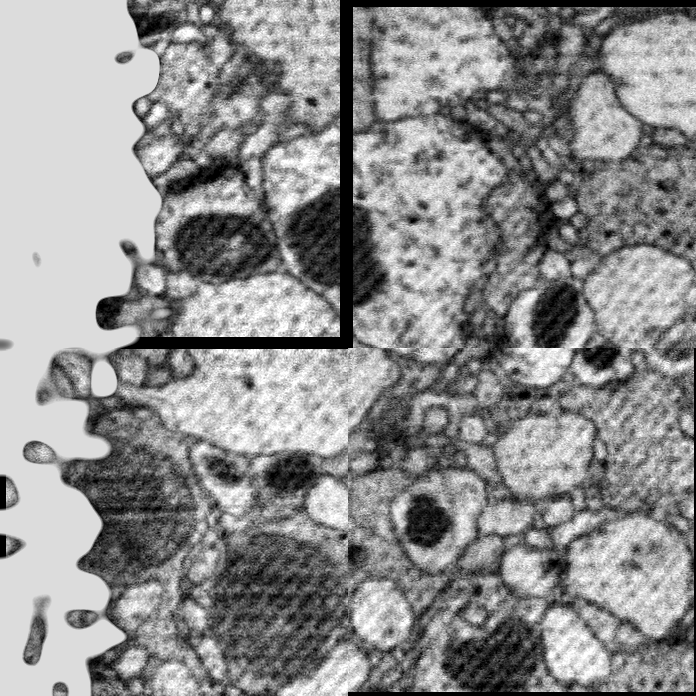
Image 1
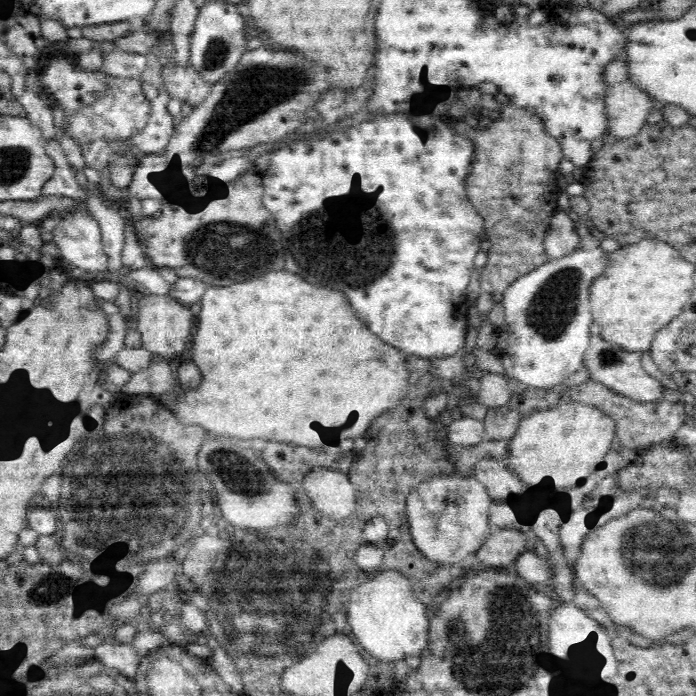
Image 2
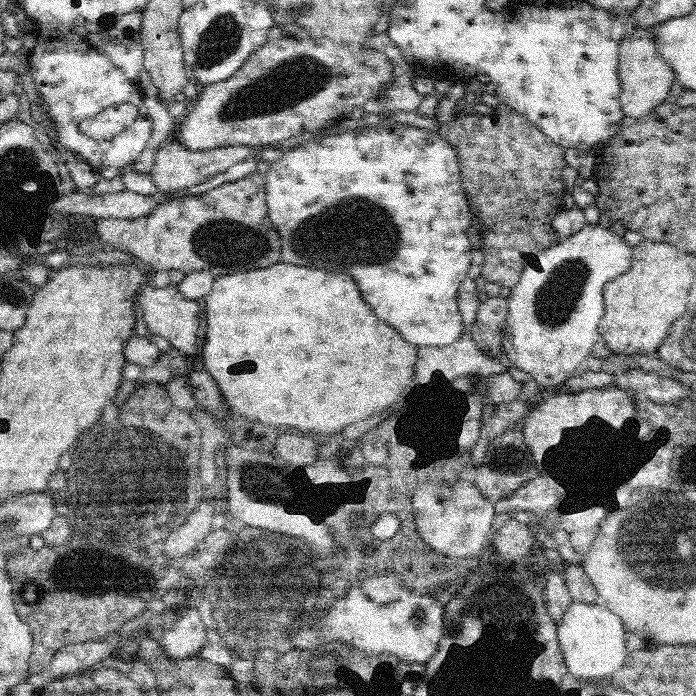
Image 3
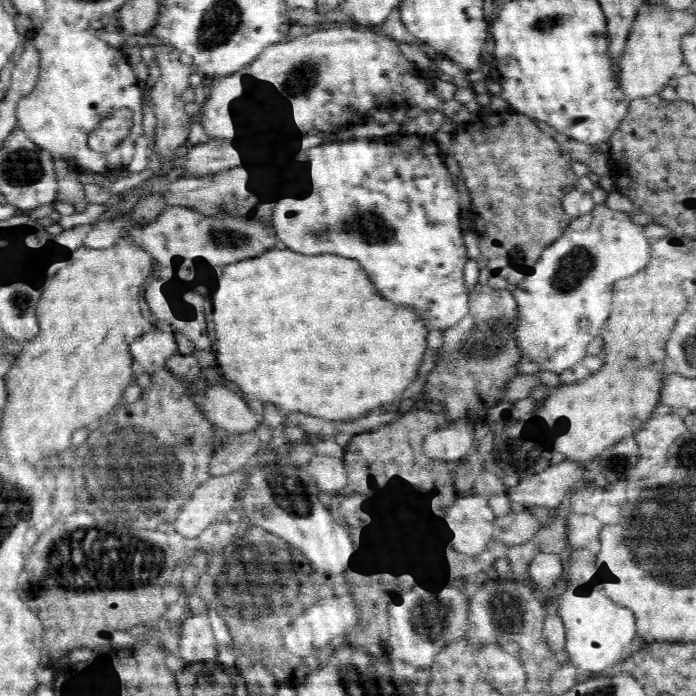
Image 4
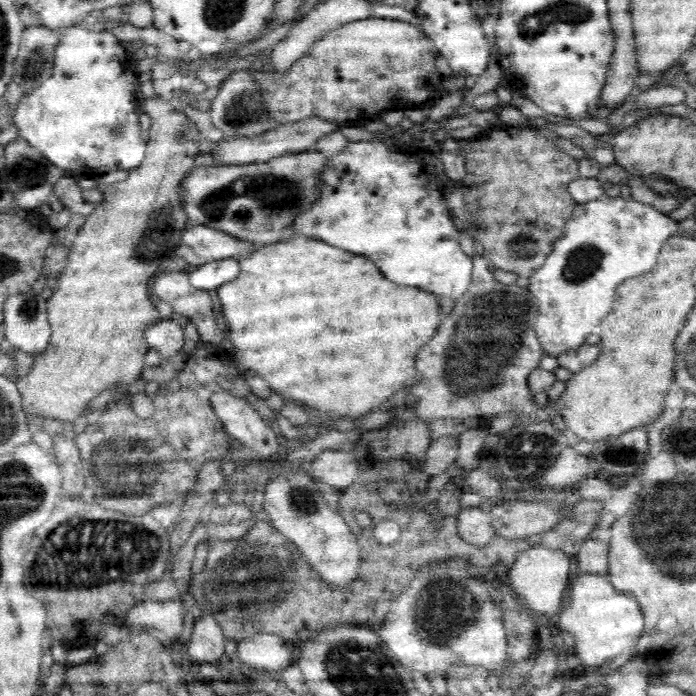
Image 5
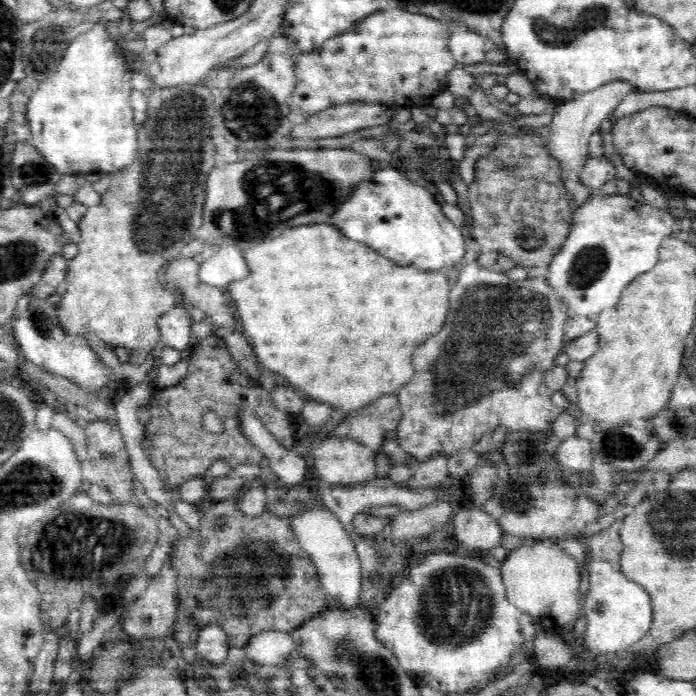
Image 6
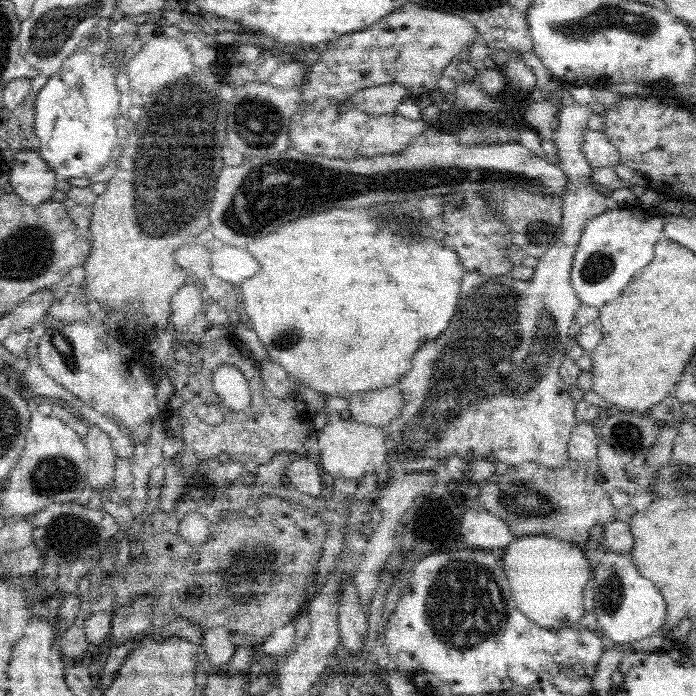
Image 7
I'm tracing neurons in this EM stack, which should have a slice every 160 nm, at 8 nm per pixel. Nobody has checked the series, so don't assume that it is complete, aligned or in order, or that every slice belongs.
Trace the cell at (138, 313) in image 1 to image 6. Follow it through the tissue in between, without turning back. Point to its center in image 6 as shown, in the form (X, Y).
(183, 274)

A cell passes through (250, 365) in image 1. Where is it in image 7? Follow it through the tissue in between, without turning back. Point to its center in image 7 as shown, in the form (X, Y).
(338, 301)

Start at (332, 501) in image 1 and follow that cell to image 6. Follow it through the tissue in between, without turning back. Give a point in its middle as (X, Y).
(340, 461)

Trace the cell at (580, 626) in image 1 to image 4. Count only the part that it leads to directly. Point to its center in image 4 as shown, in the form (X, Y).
(598, 632)

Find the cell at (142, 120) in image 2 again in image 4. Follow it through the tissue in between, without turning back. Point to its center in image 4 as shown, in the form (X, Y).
(111, 134)

